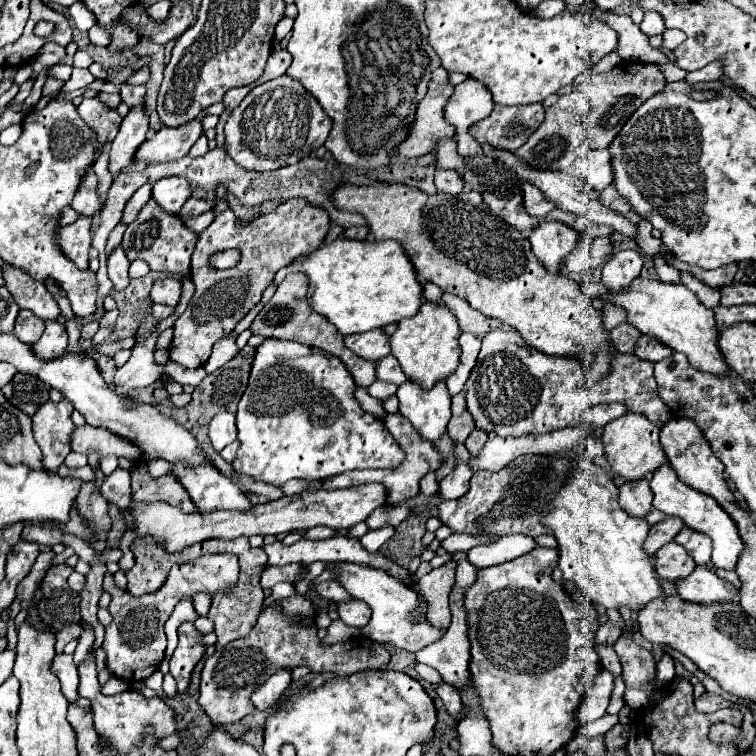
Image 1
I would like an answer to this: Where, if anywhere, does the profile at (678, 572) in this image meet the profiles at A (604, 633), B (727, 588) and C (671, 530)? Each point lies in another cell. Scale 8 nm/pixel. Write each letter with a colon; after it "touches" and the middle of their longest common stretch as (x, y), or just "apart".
A: apart
B: touches (687, 575)
C: touches (662, 546)

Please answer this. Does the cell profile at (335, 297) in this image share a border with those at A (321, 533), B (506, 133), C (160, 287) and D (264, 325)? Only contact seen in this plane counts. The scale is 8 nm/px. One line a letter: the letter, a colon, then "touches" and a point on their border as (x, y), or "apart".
A: apart
B: apart
C: apart
D: touches (309, 303)

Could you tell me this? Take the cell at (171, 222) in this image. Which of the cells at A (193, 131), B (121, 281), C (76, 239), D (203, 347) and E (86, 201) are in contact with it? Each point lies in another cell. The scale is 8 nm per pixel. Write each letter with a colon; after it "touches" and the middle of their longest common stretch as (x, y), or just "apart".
A: apart
B: touches (124, 252)
C: apart
D: touches (192, 253)
E: apart

